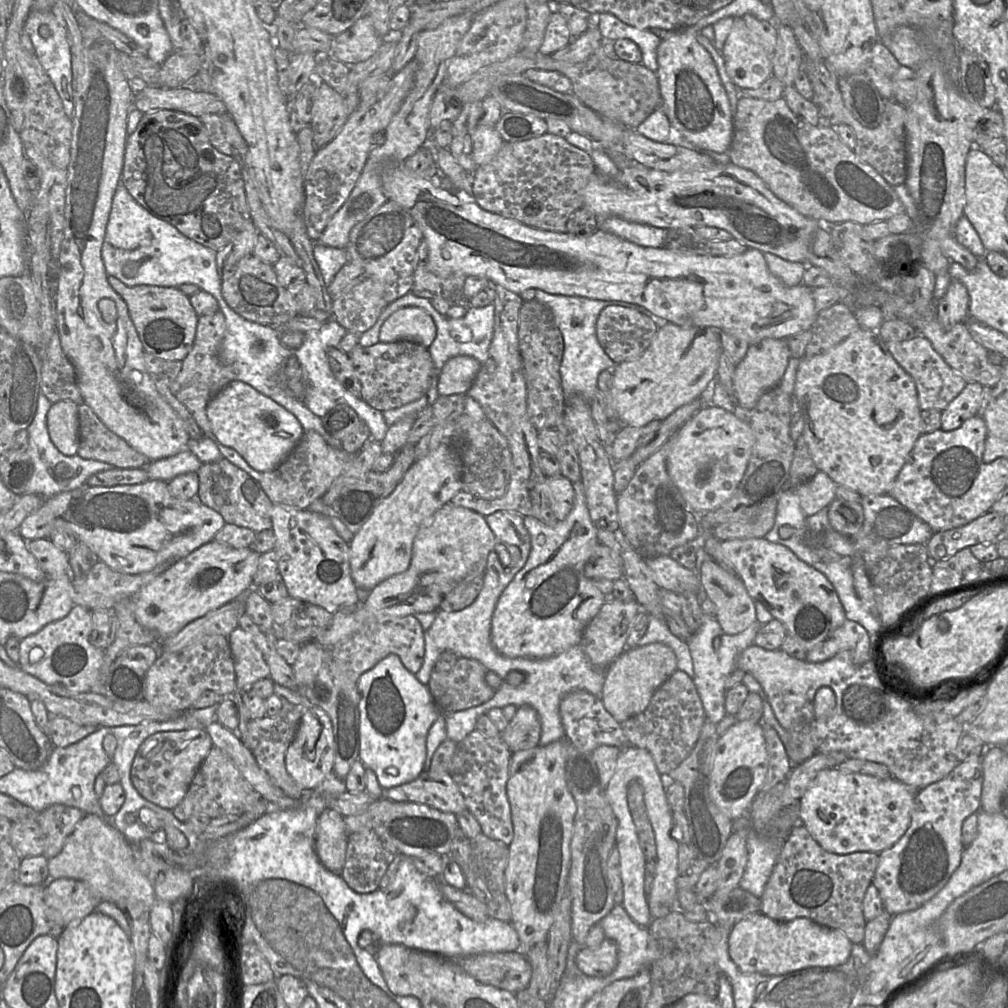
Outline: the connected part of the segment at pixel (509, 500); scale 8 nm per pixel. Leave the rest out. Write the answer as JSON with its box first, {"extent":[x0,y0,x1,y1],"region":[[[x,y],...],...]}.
{"extent":[450,283,557,525],"region":[[[490,283],[496,289],[494,305],[494,332],[489,346],[489,357],[482,363],[477,376],[466,396],[476,400],[489,420],[507,439],[512,454],[512,472],[508,489],[504,496],[487,500],[460,491],[450,501],[456,506],[471,509],[483,516],[497,511],[509,510],[524,517],[535,517],[547,525],[557,522],[552,510],[540,493],[544,475],[539,466],[539,431],[531,423],[527,413],[527,383],[525,362],[518,339],[518,321],[524,303],[520,294],[515,294],[501,286]]]}

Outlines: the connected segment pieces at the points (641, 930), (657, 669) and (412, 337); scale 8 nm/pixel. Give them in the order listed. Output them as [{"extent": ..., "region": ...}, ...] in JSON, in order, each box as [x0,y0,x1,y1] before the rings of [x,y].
[{"extent":[595,905,664,982],"region":[[[616,905],[598,924],[603,929],[605,939],[611,939],[616,943],[618,962],[611,974],[595,978],[605,980],[610,977],[612,982],[631,978],[664,956],[664,951],[660,948],[658,941],[650,934],[648,928],[635,922],[621,905]]]},{"extent":[600,643,677,723],"region":[[[652,643],[625,651],[606,670],[600,699],[605,709],[621,723],[643,712],[655,692],[675,671],[677,659],[668,646]]]},{"extent":[379,307,436,348],"region":[[[404,307],[390,315],[379,333],[384,343],[408,341],[428,348],[436,337],[436,326],[431,316],[418,307]]]}]

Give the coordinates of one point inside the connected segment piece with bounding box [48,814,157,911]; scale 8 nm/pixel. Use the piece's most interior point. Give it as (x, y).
(97, 853)

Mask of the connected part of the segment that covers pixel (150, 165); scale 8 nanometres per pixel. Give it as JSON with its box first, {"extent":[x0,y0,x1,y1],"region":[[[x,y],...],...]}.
{"extent":[121,110,255,251],"region":[[[178,110],[144,113],[126,142],[121,184],[154,217],[166,221],[193,241],[219,251],[246,228],[255,228],[247,203],[242,163],[225,155],[210,142],[199,117]]]}

